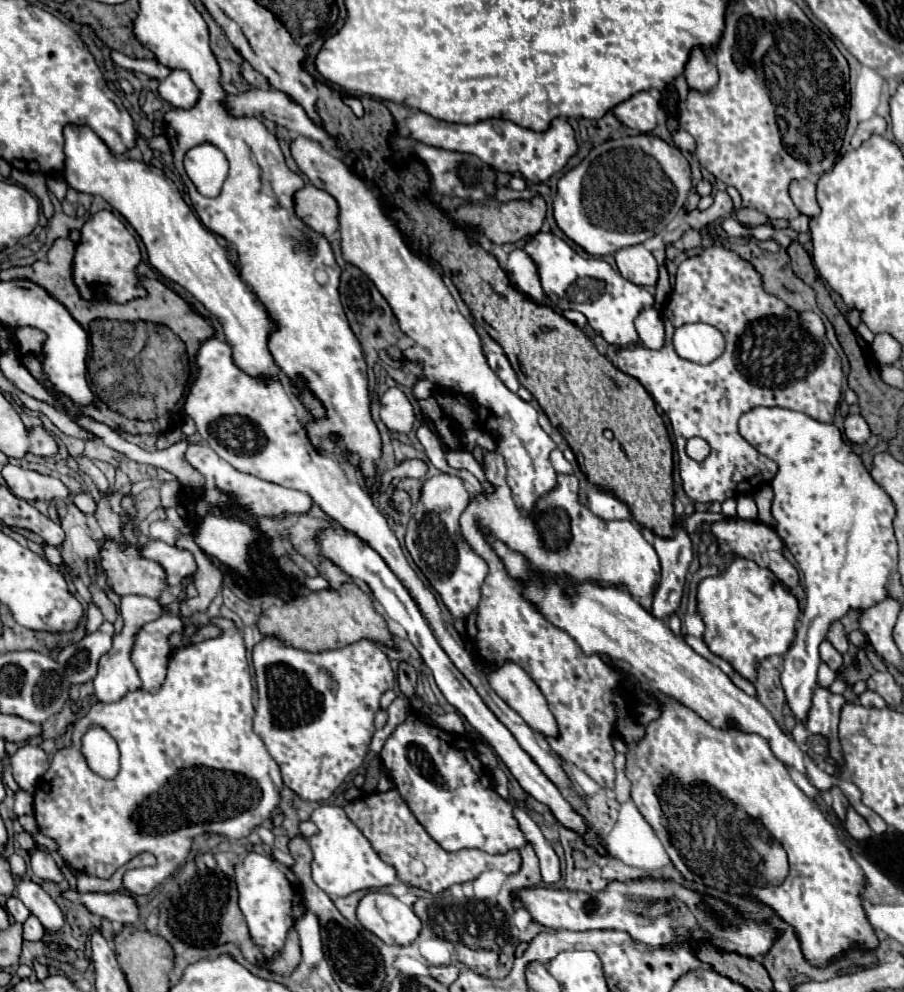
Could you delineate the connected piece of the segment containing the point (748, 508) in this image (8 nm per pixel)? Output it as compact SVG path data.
M749 495L737 497L737 517L745 519L745 521L755 521L757 519L757 507L755 507L753 497L749 497Z

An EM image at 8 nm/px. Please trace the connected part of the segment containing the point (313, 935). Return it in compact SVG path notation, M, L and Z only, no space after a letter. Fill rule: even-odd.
M307 911L297 923L295 929L299 933L299 945L301 945L301 961L309 967L315 969L319 961L323 959L323 947L321 947L321 935L319 935L319 923L317 917Z

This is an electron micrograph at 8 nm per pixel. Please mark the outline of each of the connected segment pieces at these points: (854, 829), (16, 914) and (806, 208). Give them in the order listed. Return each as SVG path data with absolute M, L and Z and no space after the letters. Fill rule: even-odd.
M851 805L845 809L845 829L847 829L847 833L849 833L853 839L857 839L857 841L869 839L869 837L873 835L871 827L867 825L867 821L865 821Z
M9 897L5 909L7 909L7 913L9 913L17 923L25 923L27 917L31 915L29 909L27 909L27 907L21 903L21 899L17 899L17 897Z
M807 177L807 179L795 179L791 181L791 187L789 187L789 193L791 193L791 199L795 203L795 207L807 215L807 217L813 217L813 215L819 215L819 203L815 199L815 179Z

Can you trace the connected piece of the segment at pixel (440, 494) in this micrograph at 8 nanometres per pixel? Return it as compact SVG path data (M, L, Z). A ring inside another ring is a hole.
M439 473L423 485L421 499L415 507L415 515L409 519L405 547L409 549L415 565L429 579L433 589L441 595L451 615L467 617L475 611L481 599L481 583L487 575L487 563L461 539L459 517L469 505L469 493L461 477Z

